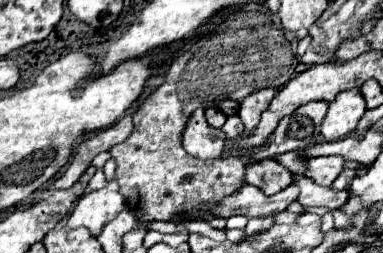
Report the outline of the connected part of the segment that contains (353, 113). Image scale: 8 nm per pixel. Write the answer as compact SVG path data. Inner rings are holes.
M357 88L341 92L333 102L329 102L329 110L321 122L323 138L329 142L345 138L357 128L365 110L365 100Z

